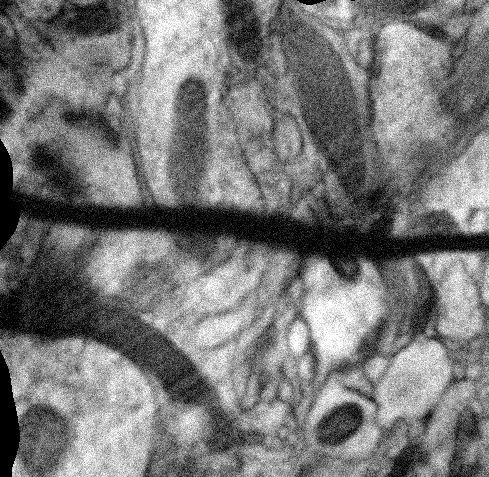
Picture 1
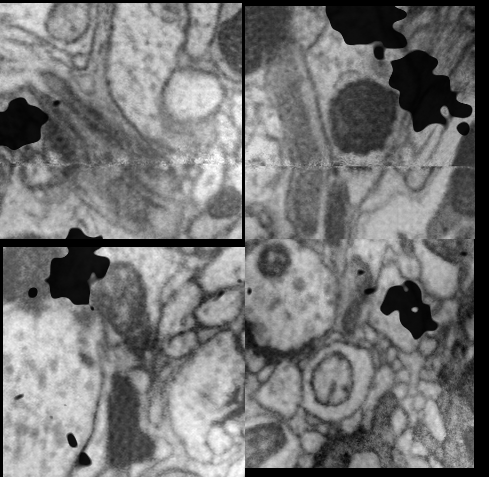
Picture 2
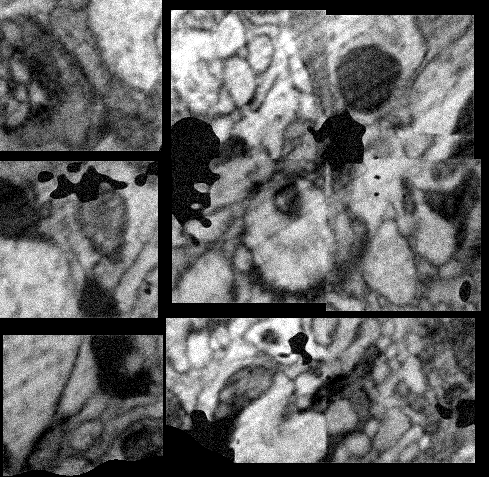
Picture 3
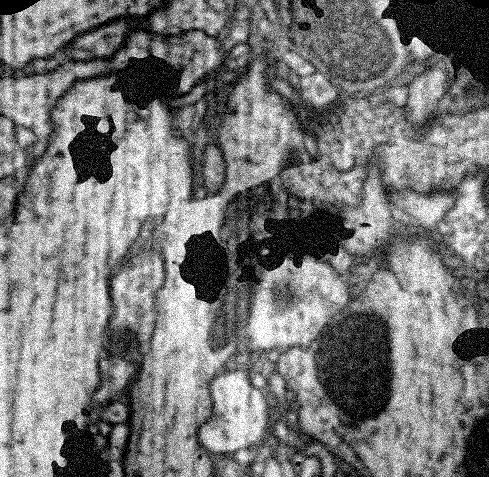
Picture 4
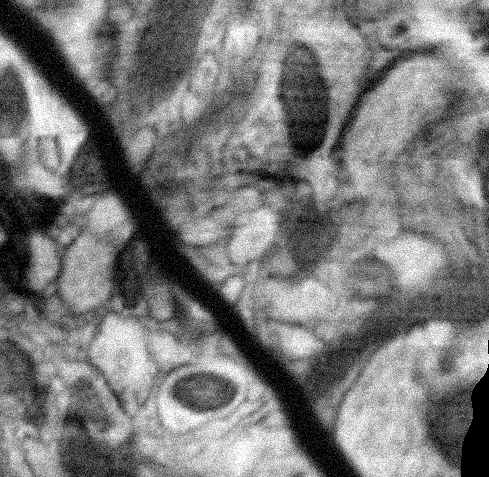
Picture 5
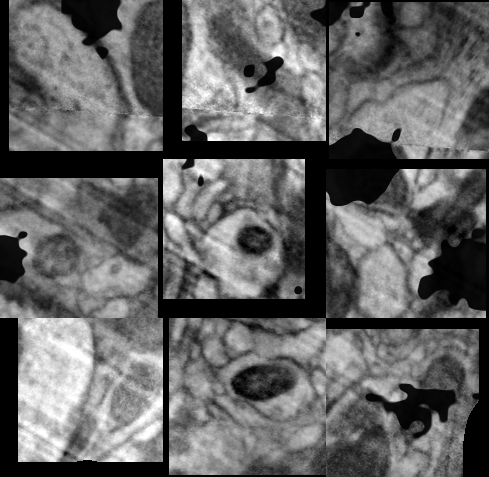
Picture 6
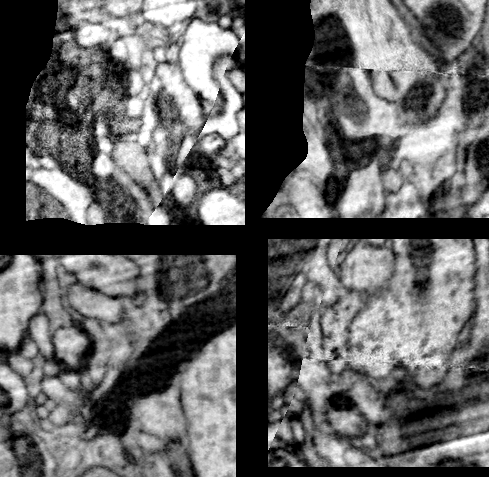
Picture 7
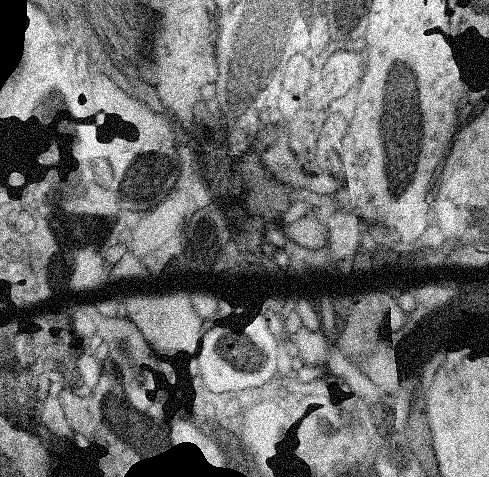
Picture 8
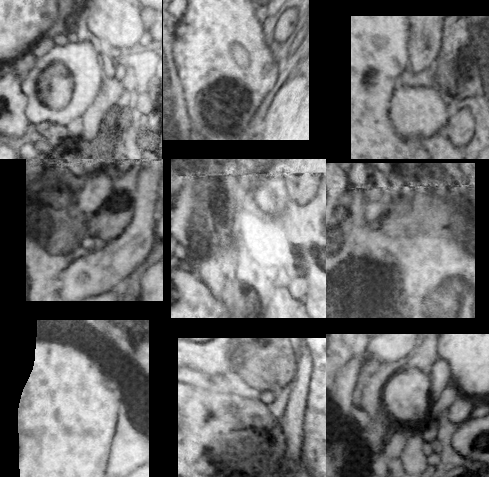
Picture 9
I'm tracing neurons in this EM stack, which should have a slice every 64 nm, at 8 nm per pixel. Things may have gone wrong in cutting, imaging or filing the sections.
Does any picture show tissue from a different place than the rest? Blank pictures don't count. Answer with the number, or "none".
4

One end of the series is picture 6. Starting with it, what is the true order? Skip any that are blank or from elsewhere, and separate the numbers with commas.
6, 5, 8, 1, 7, 9, 3, 2

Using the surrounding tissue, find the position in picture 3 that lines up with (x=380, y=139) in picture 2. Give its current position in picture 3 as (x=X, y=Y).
(x=383, y=102)

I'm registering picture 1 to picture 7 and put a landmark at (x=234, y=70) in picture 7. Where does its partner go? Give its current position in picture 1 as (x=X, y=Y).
(x=381, y=356)

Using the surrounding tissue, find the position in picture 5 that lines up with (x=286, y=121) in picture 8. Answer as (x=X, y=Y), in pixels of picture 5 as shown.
(x=188, y=130)

